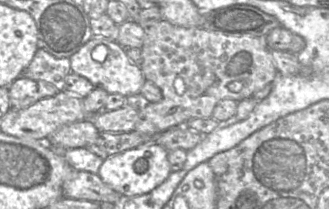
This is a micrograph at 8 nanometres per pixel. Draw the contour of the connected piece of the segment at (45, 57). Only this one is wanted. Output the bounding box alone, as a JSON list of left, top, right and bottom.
[20,48,71,92]

